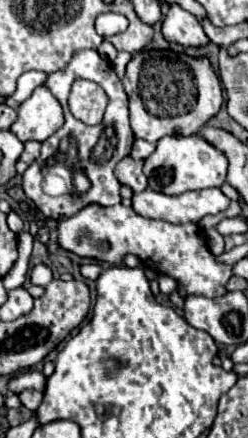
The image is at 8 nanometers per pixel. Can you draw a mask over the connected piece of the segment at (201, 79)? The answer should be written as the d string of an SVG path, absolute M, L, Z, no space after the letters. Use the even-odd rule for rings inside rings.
M145 49L133 55L127 65L123 79L125 93L129 95L129 121L135 137L149 143L157 143L165 135L193 135L197 133L211 117L215 117L223 105L223 85L213 71L213 65L207 57L189 57L175 51L155 51ZM199 87L207 87L207 95L199 95Z

